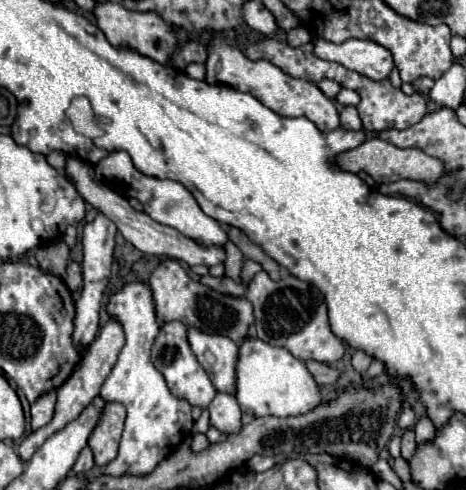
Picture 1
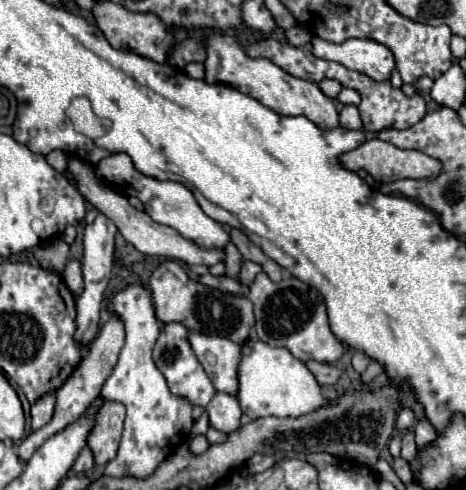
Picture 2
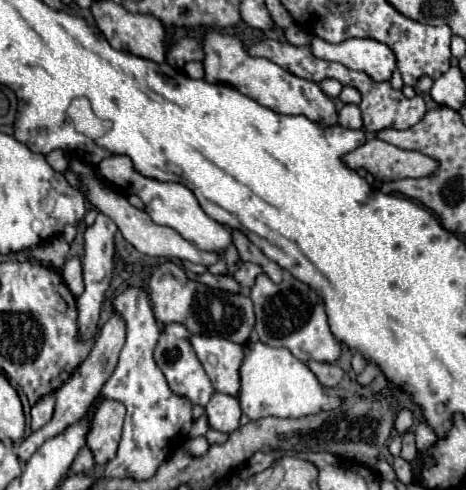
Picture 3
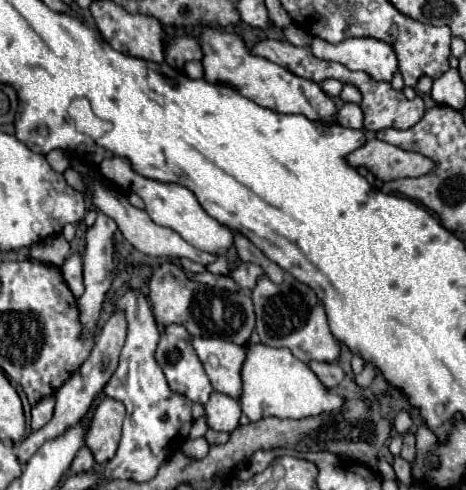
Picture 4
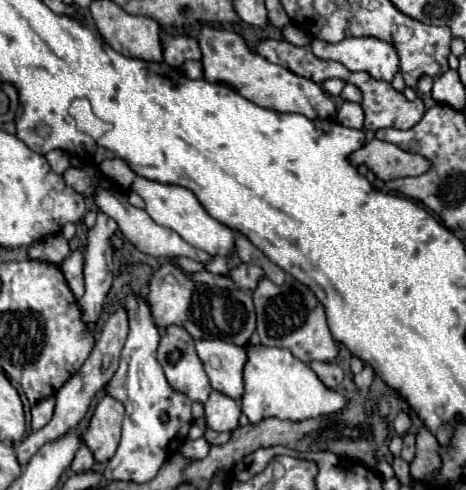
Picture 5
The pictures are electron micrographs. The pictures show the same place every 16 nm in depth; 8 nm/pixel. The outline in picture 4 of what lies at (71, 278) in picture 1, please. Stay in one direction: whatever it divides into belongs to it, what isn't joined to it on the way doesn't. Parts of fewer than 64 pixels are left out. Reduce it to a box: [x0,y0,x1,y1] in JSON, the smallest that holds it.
[62,254,84,298]

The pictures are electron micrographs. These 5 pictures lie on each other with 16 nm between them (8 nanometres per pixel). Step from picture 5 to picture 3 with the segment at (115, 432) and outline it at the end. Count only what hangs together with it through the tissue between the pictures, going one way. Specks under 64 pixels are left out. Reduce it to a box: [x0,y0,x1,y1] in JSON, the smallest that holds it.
[86,398,126,464]

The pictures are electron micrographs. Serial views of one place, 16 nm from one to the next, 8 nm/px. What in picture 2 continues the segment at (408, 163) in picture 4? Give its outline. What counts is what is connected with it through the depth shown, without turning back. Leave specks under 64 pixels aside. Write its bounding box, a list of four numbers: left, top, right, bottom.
[340,138,440,182]

